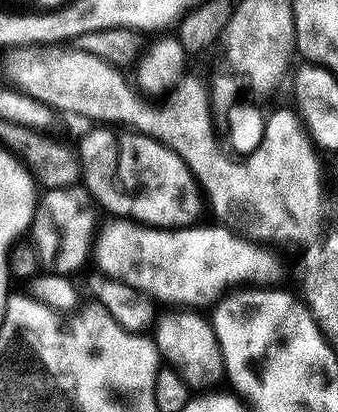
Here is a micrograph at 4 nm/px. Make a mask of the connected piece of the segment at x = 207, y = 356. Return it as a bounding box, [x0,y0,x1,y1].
[153,308,227,392]

